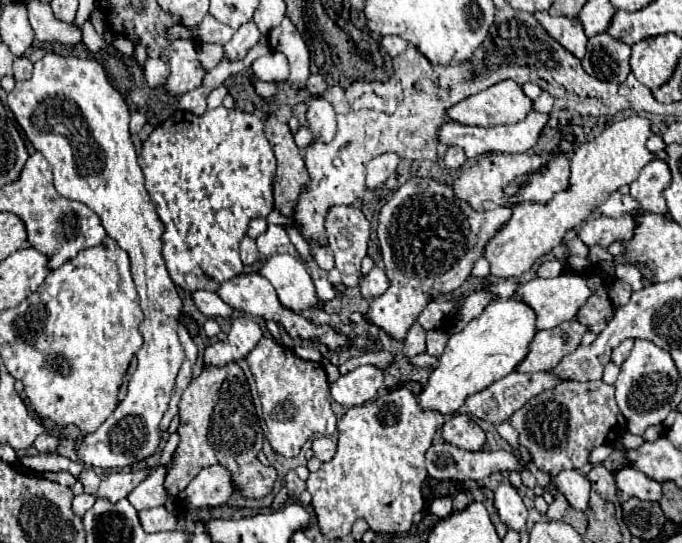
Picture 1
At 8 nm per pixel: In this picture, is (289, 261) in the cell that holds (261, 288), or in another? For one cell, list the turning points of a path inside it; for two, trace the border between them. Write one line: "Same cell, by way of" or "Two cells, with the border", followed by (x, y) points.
Two cells, with the border (258, 272), (261, 277), (265, 277), (273, 285), (277, 292), (279, 303), (283, 307), (297, 313)

